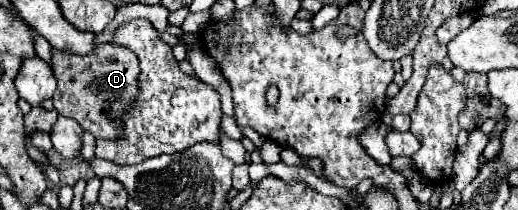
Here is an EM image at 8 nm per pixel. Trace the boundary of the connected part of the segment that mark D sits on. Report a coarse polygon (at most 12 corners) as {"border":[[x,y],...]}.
{"border":[[54,49],[54,109],[120,139],[138,97],[136,53]]}

